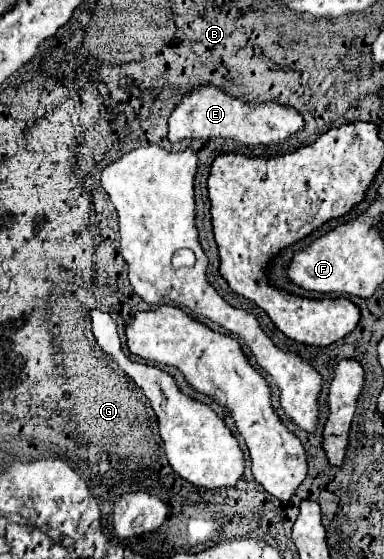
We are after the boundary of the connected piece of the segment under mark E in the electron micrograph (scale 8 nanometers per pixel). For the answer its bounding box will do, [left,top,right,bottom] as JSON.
[168,85,304,145]

